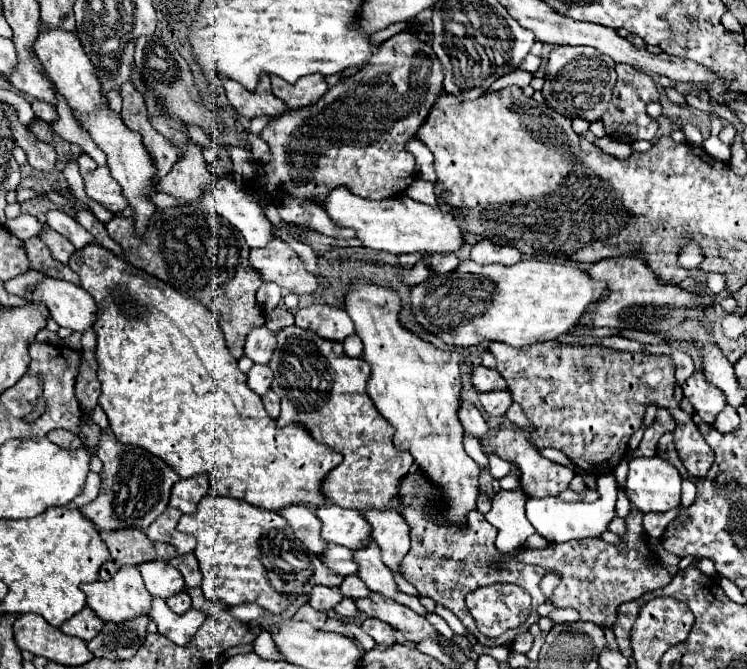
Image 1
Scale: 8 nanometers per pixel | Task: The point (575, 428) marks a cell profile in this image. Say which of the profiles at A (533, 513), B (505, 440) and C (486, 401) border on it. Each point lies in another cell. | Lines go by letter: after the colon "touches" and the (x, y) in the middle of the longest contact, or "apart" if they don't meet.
A: touches (605, 474)
B: touches (532, 444)
C: touches (510, 394)

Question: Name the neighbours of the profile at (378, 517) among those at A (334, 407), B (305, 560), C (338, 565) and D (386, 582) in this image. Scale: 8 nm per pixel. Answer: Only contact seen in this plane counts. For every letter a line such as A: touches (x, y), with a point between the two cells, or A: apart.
A: touches (378, 509)
B: apart
C: apart
D: touches (381, 556)

